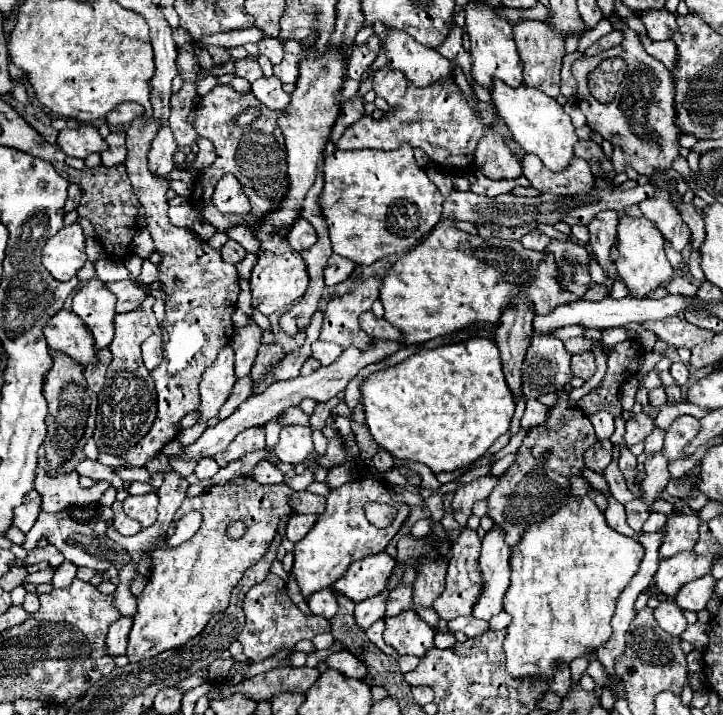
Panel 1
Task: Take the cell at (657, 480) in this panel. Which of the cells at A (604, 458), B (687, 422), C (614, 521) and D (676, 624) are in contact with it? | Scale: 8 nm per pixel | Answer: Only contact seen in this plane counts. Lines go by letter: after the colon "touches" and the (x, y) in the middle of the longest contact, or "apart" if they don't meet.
A: apart
B: touches (665, 455)
C: apart
D: apart

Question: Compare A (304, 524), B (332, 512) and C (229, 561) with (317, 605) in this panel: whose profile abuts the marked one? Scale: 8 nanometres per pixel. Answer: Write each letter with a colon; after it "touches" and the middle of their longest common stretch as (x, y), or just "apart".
A: apart
B: touches (318, 589)
C: apart

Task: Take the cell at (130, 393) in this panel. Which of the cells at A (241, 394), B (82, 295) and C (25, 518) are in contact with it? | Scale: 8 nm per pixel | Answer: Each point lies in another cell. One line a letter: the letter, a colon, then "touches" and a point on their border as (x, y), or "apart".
A: apart
B: touches (113, 329)
C: apart

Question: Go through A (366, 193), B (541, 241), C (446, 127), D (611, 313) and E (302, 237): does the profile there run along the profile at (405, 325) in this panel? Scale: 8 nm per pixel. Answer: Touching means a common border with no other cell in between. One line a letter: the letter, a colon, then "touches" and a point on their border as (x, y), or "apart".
A: touches (433, 227)
B: touches (529, 248)
C: apart
D: touches (555, 306)
E: apart

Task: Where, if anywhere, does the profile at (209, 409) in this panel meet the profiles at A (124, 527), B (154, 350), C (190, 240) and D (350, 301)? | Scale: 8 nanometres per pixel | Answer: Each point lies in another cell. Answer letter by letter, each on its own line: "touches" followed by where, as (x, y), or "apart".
A: apart
B: apart
C: touches (205, 370)
D: apart

